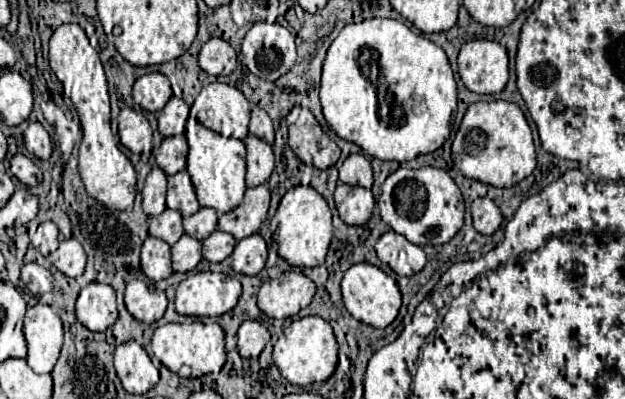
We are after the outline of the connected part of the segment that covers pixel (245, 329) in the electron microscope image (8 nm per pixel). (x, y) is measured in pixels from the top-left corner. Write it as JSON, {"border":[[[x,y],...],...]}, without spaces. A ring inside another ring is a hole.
{"border":[[[244,320],[238,330],[238,352],[242,358],[258,358],[264,350],[270,334],[258,320]]]}

